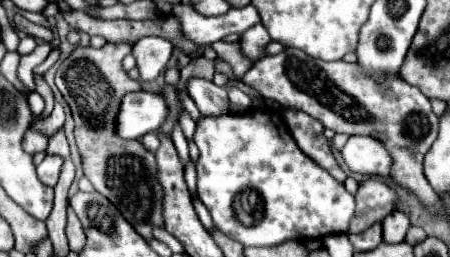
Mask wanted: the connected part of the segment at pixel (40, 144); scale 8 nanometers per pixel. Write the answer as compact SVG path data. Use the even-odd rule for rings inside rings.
M29 128L29 132L25 132L25 136L23 136L23 150L27 154L45 152L47 150L47 136L37 132L35 128Z

